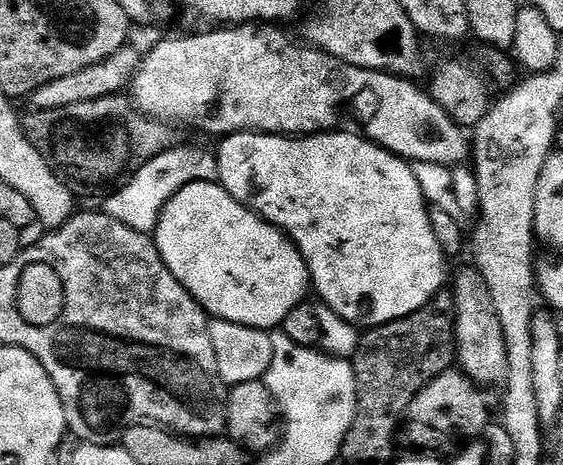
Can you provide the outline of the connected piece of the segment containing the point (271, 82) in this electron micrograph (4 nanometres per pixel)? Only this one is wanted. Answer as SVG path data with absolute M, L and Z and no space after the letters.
M242 24L237 28L214 28L211 34L190 34L187 38L166 38L163 42L158 42L154 47L150 50L150 55L146 54L145 57L141 59L141 65L138 68L138 72L133 78L132 81L132 91L134 90L134 94L132 93L132 101L135 106L138 107L139 110L142 111L143 114L147 114L150 118L157 118L160 122L165 122L167 124L179 124L178 122L183 122L186 126L191 126L194 130L203 130L206 134L218 134L217 136L229 136L231 134L245 134L247 132L257 132L259 134L277 134L279 136L309 136L312 134L321 134L323 132L341 132L343 134L361 134L362 137L367 138L369 142L374 142L378 146L382 146L388 153L394 154L397 158L404 158L407 162L413 164L415 162L427 162L428 164L440 164L441 166L449 166L451 168L455 166L461 166L463 163L467 161L471 157L472 154L472 146L468 141L468 134L463 127L456 125L456 123L452 120L452 116L448 116L448 112L444 112L444 108L440 108L440 104L436 104L436 100L432 100L430 98L429 93L425 89L422 90L417 81L408 79L408 78L400 78L396 74L386 74L382 70L365 70L364 68L356 68L352 64L344 64L344 60L336 60L332 56L328 56L323 52L323 50L315 50L313 46L309 44L303 44L301 41L293 42L292 39L289 38L288 35L285 34L285 29L279 28L274 24L266 24L261 28L255 28L250 24Z

